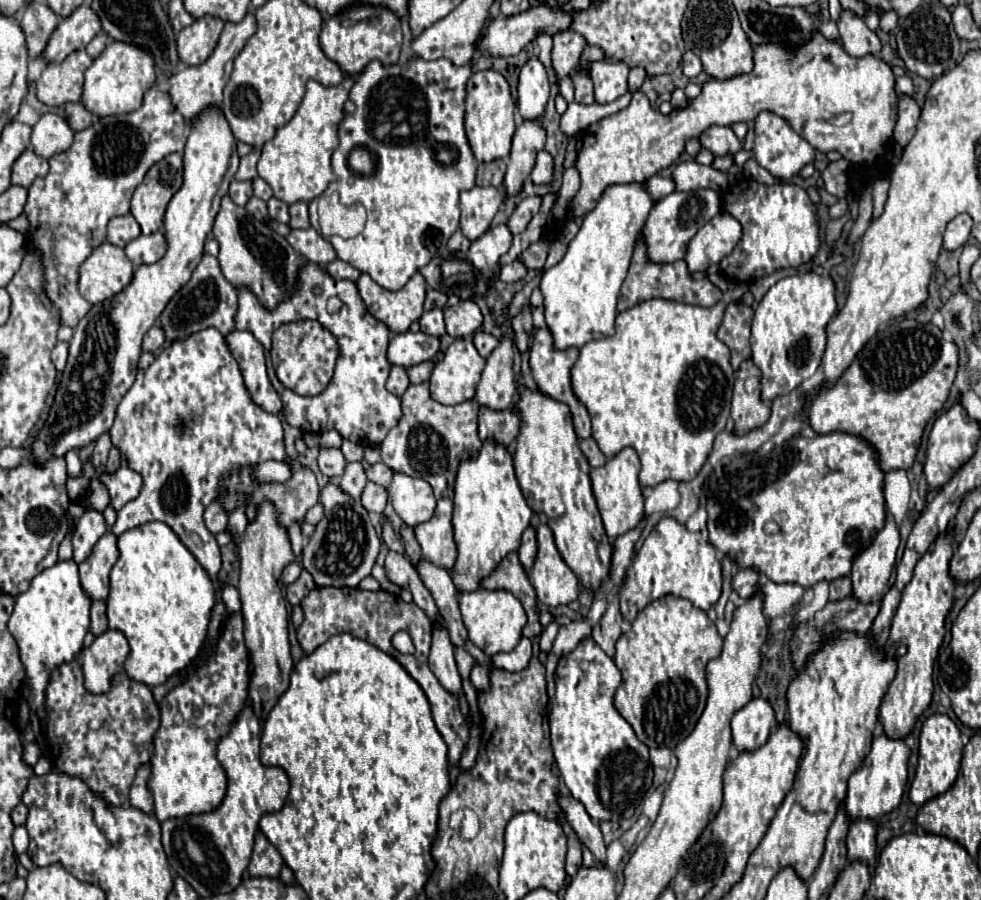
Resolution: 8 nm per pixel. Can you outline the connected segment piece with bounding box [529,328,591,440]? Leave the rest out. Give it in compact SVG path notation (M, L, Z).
M541 328L541 330L537 330L537 334L533 336L531 360L529 360L529 364L531 364L531 372L533 372L533 380L535 380L537 388L539 388L541 392L549 394L551 398L559 400L559 402L565 402L565 404L571 408L577 438L583 440L583 438L589 438L589 436L591 436L591 418L589 418L587 408L583 406L583 402L575 396L575 392L573 392L573 388L571 388L571 368L573 368L577 356L579 356L579 350L577 350L577 348L567 348L567 350L559 352L559 350L553 346L551 332L547 332L547 328Z

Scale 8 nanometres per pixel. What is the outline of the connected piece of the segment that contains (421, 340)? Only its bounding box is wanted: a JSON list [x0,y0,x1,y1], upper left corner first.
[387,332,439,366]

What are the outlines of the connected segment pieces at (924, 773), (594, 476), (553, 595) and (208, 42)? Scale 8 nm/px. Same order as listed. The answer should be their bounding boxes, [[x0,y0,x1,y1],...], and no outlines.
[[909,714,963,806],[591,446,645,538],[529,526,579,606],[177,16,223,66]]

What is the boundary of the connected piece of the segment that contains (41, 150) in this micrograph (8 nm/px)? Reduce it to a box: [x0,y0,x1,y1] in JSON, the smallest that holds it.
[31,114,73,158]

